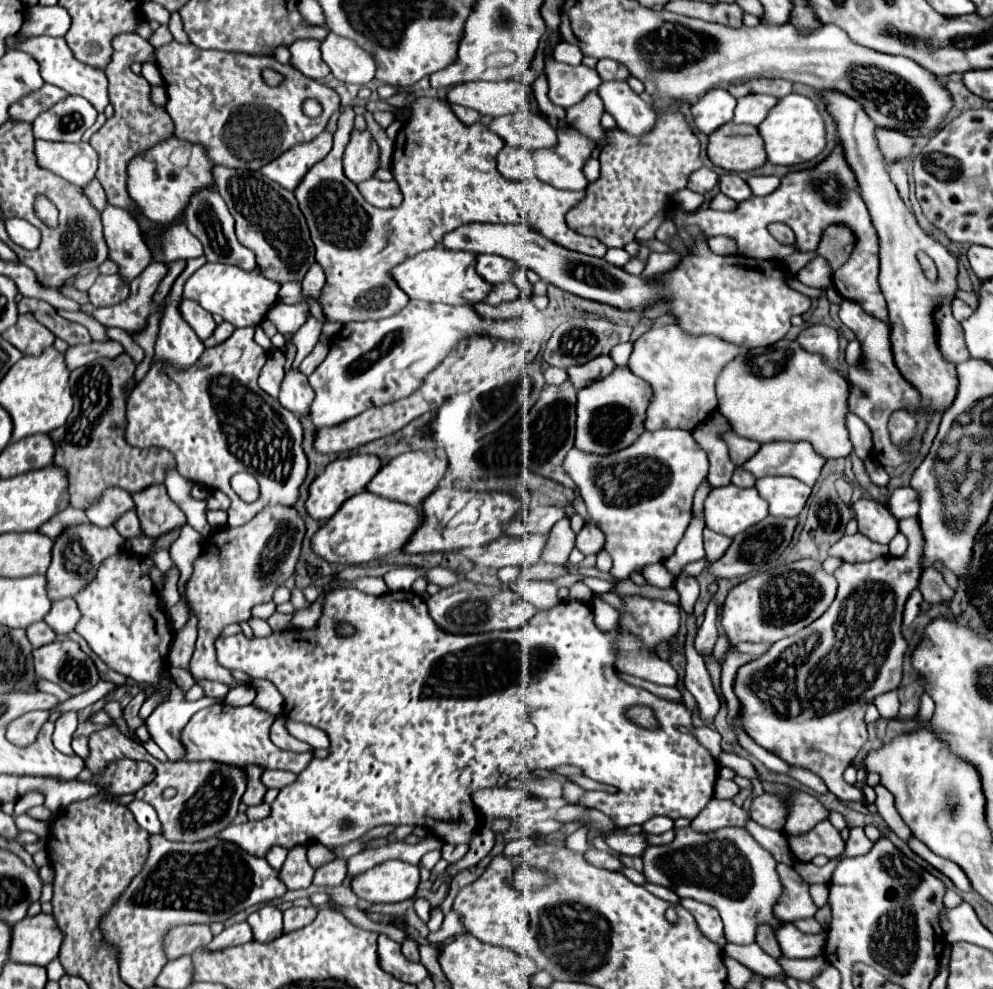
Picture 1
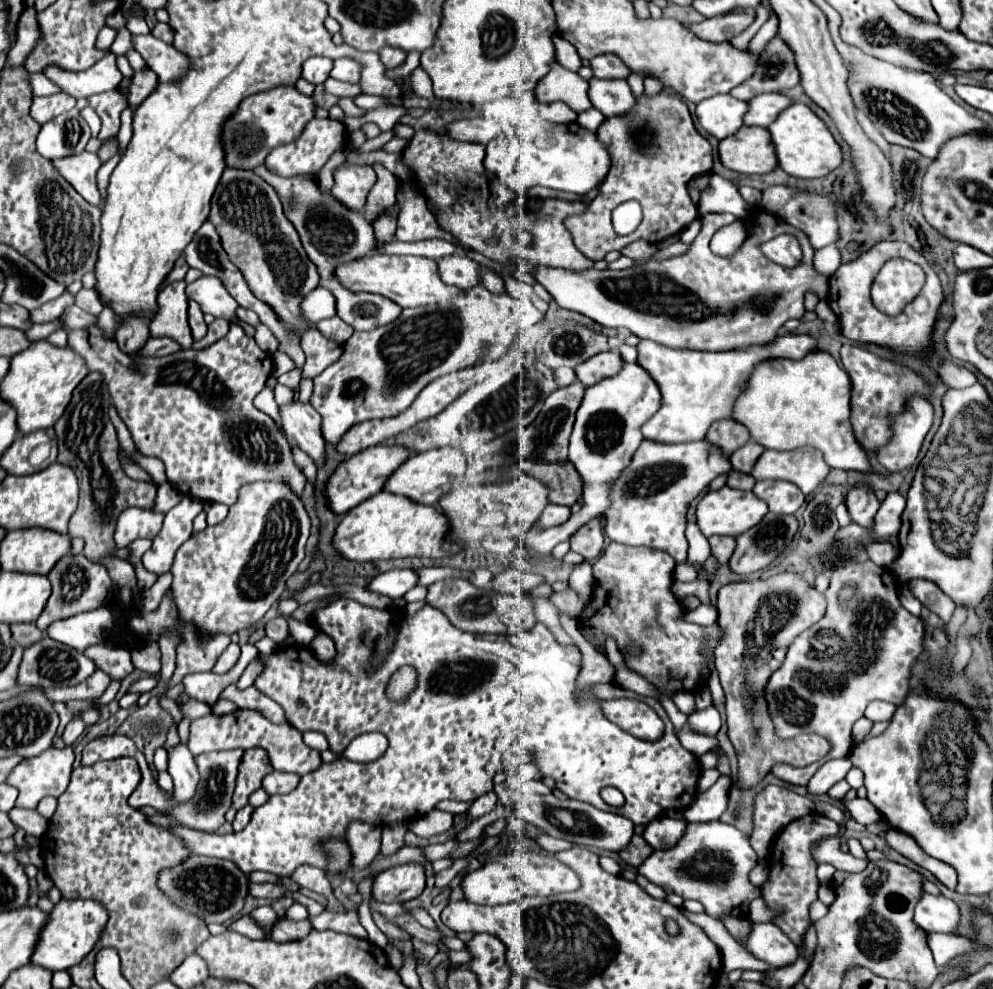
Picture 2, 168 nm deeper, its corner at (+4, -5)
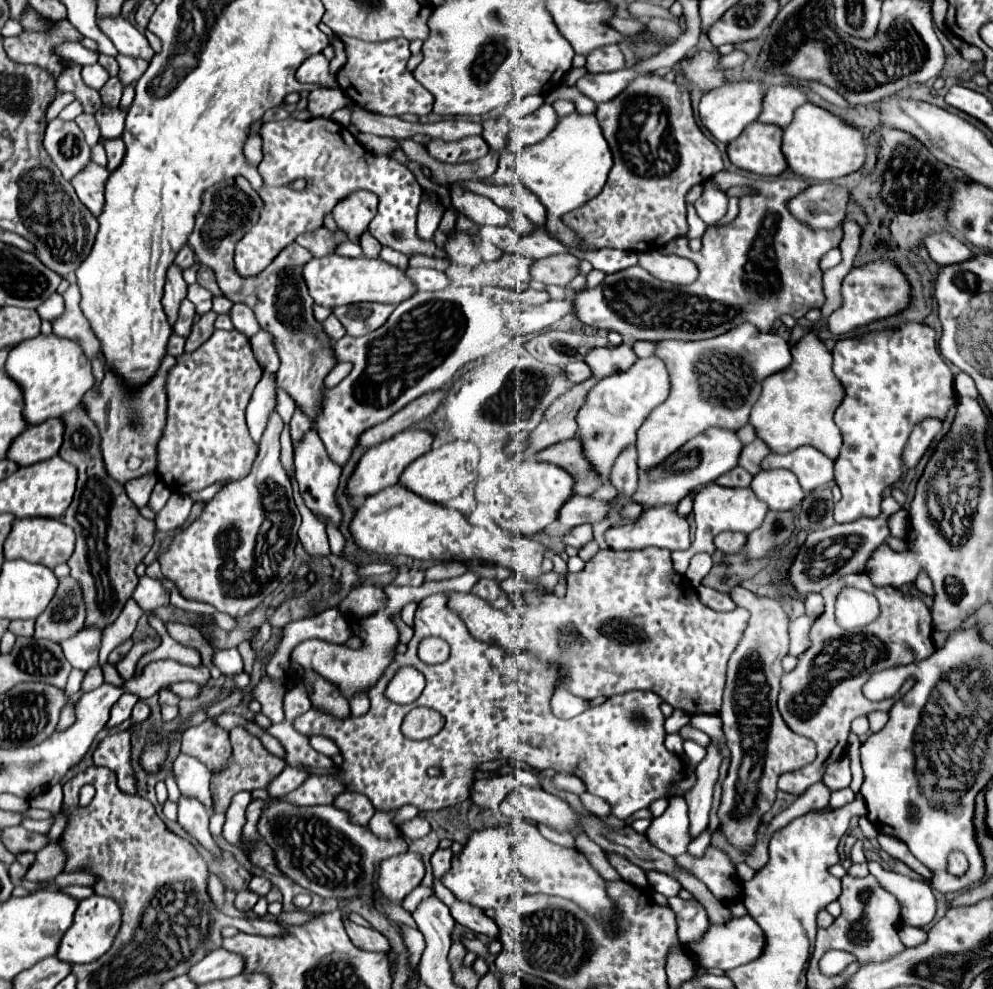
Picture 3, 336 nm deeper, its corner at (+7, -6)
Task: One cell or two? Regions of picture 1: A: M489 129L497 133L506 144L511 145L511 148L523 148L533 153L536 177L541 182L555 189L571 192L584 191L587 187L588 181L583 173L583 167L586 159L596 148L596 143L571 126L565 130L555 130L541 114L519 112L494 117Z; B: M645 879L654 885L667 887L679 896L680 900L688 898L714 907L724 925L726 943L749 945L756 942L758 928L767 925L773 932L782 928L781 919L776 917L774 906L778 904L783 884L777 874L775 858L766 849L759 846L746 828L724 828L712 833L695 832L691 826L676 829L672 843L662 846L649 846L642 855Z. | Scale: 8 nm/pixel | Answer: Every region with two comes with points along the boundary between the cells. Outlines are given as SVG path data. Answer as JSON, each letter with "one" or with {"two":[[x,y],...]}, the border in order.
{"A":{"two":[[556,130],[557,143],[551,148],[542,148],[533,153]]},"B":"one"}

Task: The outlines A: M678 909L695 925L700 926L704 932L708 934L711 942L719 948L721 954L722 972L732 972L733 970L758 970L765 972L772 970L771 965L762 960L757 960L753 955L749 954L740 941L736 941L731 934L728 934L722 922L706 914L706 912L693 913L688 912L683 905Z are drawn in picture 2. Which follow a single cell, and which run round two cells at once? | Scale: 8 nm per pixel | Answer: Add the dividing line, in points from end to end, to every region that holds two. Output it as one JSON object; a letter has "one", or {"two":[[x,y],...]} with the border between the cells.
{"A":"one"}

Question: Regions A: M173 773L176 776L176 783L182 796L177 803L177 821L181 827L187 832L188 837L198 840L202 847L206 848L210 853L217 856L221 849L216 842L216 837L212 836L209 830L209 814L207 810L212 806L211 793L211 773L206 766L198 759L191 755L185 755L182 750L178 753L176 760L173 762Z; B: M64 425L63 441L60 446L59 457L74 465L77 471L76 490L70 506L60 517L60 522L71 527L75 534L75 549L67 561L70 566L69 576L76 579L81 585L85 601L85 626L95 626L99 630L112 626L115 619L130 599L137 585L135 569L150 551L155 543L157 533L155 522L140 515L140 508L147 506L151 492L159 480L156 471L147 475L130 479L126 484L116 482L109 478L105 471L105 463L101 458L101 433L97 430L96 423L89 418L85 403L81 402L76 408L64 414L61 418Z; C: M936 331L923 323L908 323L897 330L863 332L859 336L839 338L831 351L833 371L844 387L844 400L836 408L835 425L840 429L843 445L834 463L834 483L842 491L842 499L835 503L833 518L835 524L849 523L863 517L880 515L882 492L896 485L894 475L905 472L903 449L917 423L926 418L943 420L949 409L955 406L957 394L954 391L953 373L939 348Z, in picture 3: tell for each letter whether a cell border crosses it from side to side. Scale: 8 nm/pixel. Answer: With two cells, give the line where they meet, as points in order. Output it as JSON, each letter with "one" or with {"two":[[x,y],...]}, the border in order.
{"A":{"two":[[182,793],[195,796],[205,806],[206,810]]},"B":{"two":[[123,484],[127,496],[139,508]]},"C":"one"}

